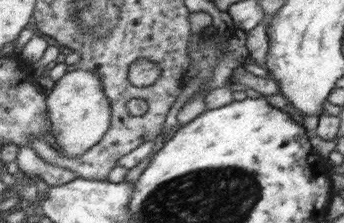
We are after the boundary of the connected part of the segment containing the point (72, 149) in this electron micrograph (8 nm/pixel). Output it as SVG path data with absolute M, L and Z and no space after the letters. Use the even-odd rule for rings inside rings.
M79 68L67 71L59 80L54 82L51 91L46 96L48 119L52 124L50 139L48 140L54 150L64 157L76 157L85 153L91 146L97 144L110 123L110 102L104 94L103 80L95 73Z

